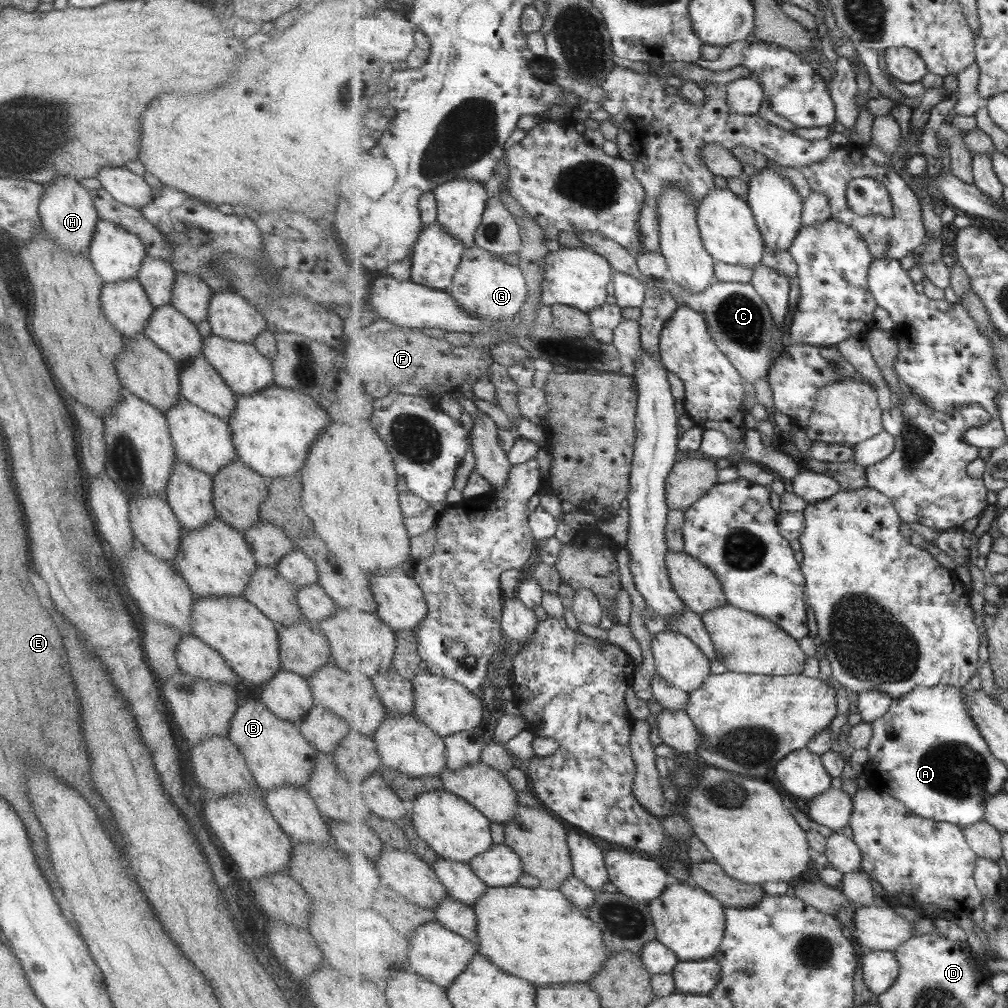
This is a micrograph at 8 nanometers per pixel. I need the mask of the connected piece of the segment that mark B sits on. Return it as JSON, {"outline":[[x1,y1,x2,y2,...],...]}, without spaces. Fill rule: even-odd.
{"outline":[[247,700,237,706,227,728,227,738,243,755,253,780,262,790,279,786,303,787,311,768,315,766,318,750,301,736,297,725,271,714,259,700]]}

